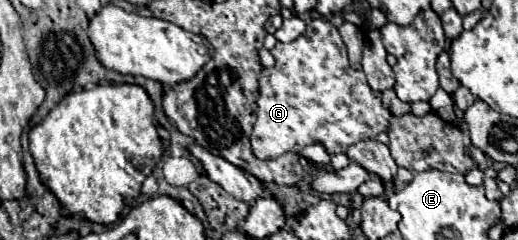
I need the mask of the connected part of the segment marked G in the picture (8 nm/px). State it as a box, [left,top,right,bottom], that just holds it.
[251,18,391,159]

